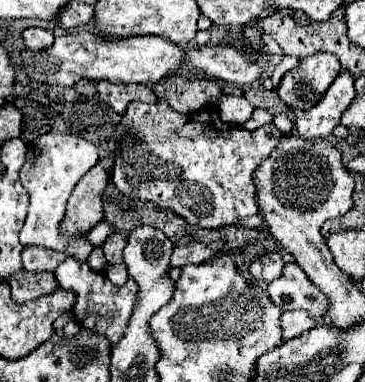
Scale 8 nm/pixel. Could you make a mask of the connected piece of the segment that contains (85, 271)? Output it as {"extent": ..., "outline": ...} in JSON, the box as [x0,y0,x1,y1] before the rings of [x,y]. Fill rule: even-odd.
{"extent":[55,258,137,344],"outline":[[[67,258],[65,262],[59,264],[59,268],[55,270],[57,274],[57,280],[61,284],[61,288],[65,290],[71,290],[77,294],[77,300],[75,300],[75,318],[79,324],[83,324],[85,328],[89,330],[95,330],[97,334],[103,334],[109,338],[111,344],[119,342],[121,338],[121,328],[127,326],[127,320],[129,320],[129,314],[132,314],[135,302],[137,300],[137,284],[129,278],[125,283],[125,286],[115,286],[111,284],[111,280],[103,274],[95,274],[85,262],[75,262],[73,258]]]}

